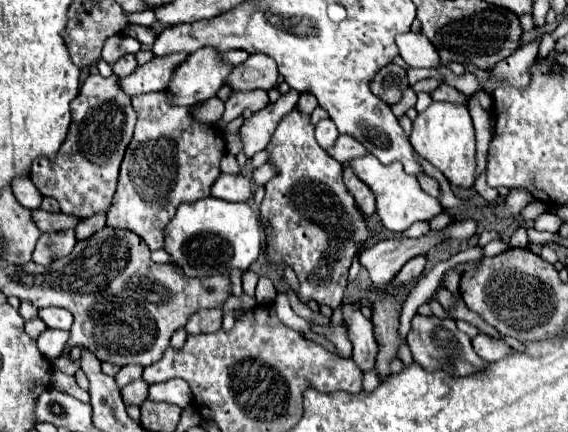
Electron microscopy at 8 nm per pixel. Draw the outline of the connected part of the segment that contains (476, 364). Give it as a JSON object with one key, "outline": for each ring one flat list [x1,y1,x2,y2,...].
{"outline":[[417,314,411,320,411,330,407,334,407,344,413,352,413,360,421,362,427,370,447,370,455,376,459,374,471,374,481,370,487,362,479,358,469,342,469,336,463,334,453,318,437,318,437,316,421,316]]}

